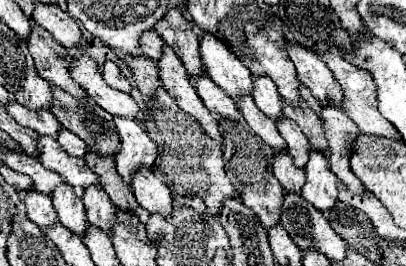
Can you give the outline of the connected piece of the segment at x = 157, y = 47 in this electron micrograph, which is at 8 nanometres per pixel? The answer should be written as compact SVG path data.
M144 31L144 35L140 37L140 47L142 47L142 53L150 59L158 59L162 55L162 47L164 47L164 41L156 35L156 31Z

